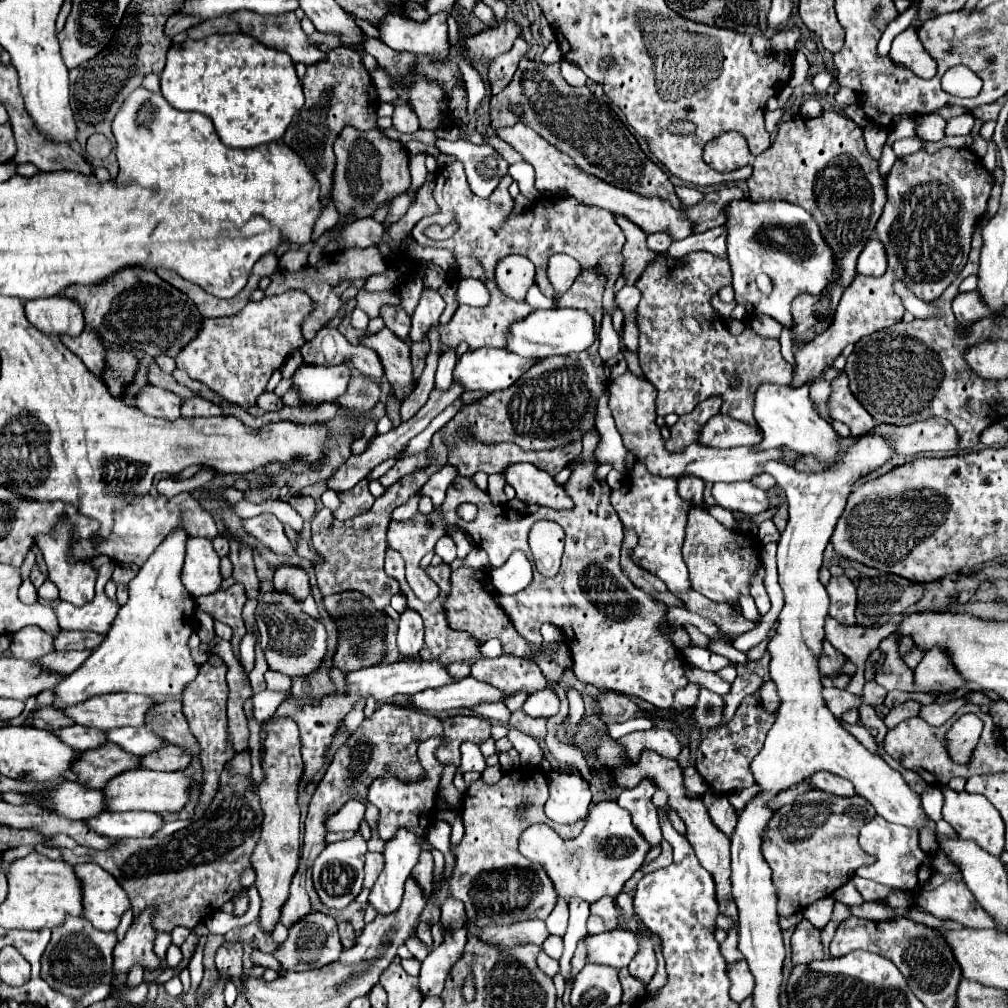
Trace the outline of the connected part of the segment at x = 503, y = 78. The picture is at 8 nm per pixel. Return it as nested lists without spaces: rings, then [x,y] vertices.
[[[517,39],[515,45],[511,47],[511,51],[503,53],[501,57],[495,57],[489,63],[489,71],[487,71],[487,83],[491,87],[491,95],[501,93],[501,89],[505,89],[505,85],[509,85],[509,81],[513,79],[513,73],[517,71],[519,59],[529,51],[529,43],[525,39]]]

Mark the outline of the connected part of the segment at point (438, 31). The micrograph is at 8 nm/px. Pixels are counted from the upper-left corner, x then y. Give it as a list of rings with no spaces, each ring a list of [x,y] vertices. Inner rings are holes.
[[[439,11],[431,15],[425,23],[417,23],[413,19],[403,21],[397,15],[389,15],[379,29],[381,41],[395,51],[423,55],[431,63],[447,63],[451,53],[445,31],[447,15],[447,11]]]

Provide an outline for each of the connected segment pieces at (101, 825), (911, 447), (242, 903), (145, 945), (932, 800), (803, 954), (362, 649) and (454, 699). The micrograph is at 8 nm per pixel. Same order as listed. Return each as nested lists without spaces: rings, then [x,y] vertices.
[[[129,811],[129,813],[101,813],[99,817],[87,821],[87,825],[97,831],[99,835],[111,837],[111,839],[125,839],[125,837],[151,837],[155,835],[161,825],[163,819],[159,813],[137,813],[137,811]]]
[[[939,417],[913,423],[907,427],[881,425],[875,427],[873,433],[883,433],[891,437],[897,447],[897,453],[901,455],[917,455],[927,451],[953,451],[959,445],[959,437],[953,425]]]
[[[243,889],[243,893],[233,897],[233,915],[241,917],[247,913],[247,909],[249,909],[249,895],[247,895],[247,889]]]
[[[141,913],[137,925],[129,927],[125,939],[117,943],[113,951],[113,991],[119,991],[125,985],[127,975],[133,965],[141,965],[143,971],[161,969],[161,959],[153,953],[155,929],[151,925],[153,913]]]
[[[927,787],[921,793],[921,799],[923,799],[925,813],[933,821],[939,821],[941,819],[941,807],[943,807],[943,791],[941,791],[941,787]]]
[[[803,919],[791,935],[791,959],[793,965],[807,965],[809,961],[823,957],[823,947],[819,939],[819,929],[815,929],[807,919]]]
[[[355,591],[329,595],[323,599],[323,603],[339,627],[339,649],[333,657],[333,665],[337,669],[341,669],[343,673],[351,673],[351,671],[357,671],[361,667],[375,665],[381,657],[381,651],[383,651],[385,615],[373,607],[371,599],[367,599]]]
[[[465,677],[453,685],[437,687],[437,689],[425,689],[421,693],[415,693],[407,699],[407,707],[413,707],[417,711],[449,711],[457,707],[473,707],[485,701],[503,701],[503,695],[499,689],[481,683],[473,677]]]

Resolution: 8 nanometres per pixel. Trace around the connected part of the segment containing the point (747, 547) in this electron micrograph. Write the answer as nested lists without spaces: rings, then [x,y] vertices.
[[[693,507],[689,513],[687,535],[683,543],[683,559],[689,567],[689,577],[695,591],[713,601],[737,601],[739,595],[749,593],[749,577],[759,561],[759,545],[751,535],[747,537],[741,533],[739,539],[737,531],[725,529],[707,511]]]

